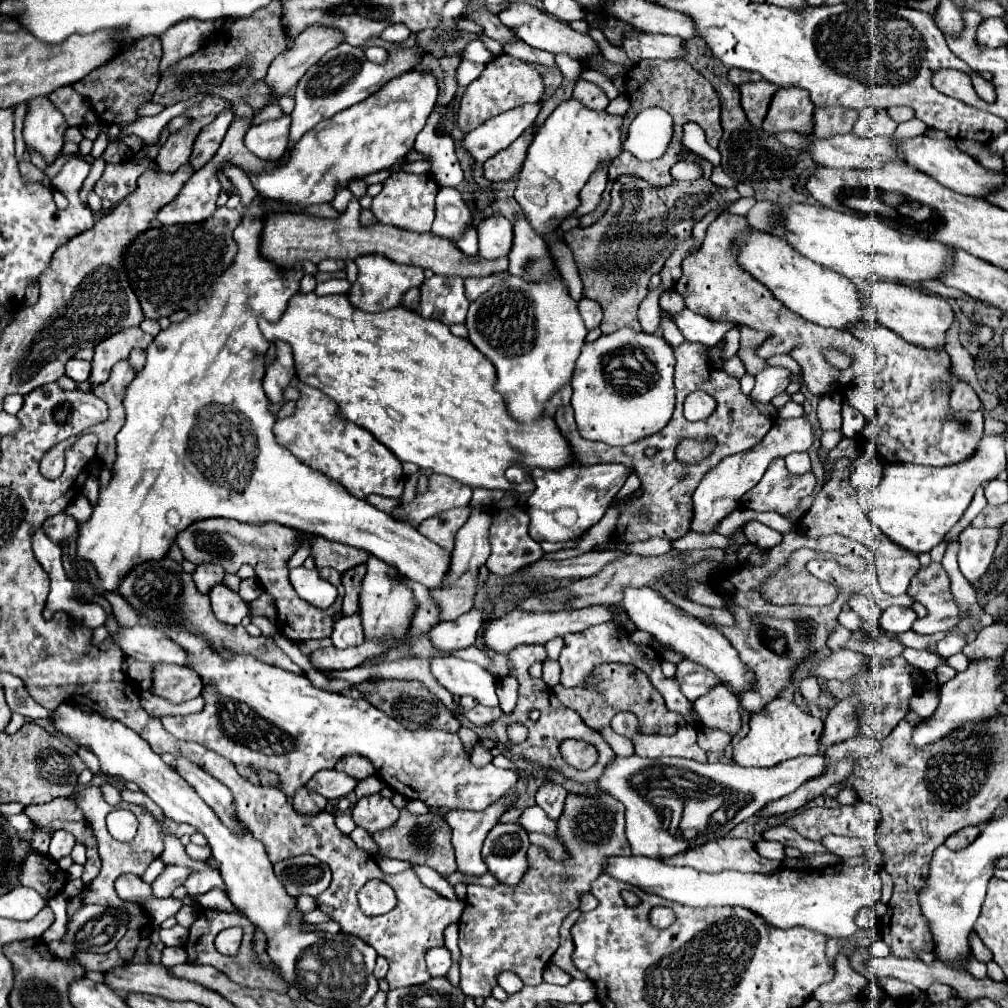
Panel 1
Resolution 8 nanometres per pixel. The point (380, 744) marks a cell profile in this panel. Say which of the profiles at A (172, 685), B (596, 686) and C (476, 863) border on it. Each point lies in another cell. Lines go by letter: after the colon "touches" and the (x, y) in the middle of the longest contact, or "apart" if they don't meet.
A: touches (200, 678)
B: apart
C: touches (476, 810)

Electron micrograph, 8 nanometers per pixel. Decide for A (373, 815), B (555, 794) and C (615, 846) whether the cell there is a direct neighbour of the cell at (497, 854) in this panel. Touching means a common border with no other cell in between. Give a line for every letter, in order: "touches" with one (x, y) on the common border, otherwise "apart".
A: apart
B: apart
C: touches (525, 873)

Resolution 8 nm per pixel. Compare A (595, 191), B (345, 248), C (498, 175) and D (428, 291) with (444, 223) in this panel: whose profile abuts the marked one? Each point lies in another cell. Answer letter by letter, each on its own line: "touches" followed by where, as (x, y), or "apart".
A: apart
B: touches (441, 236)
C: apart
D: apart

